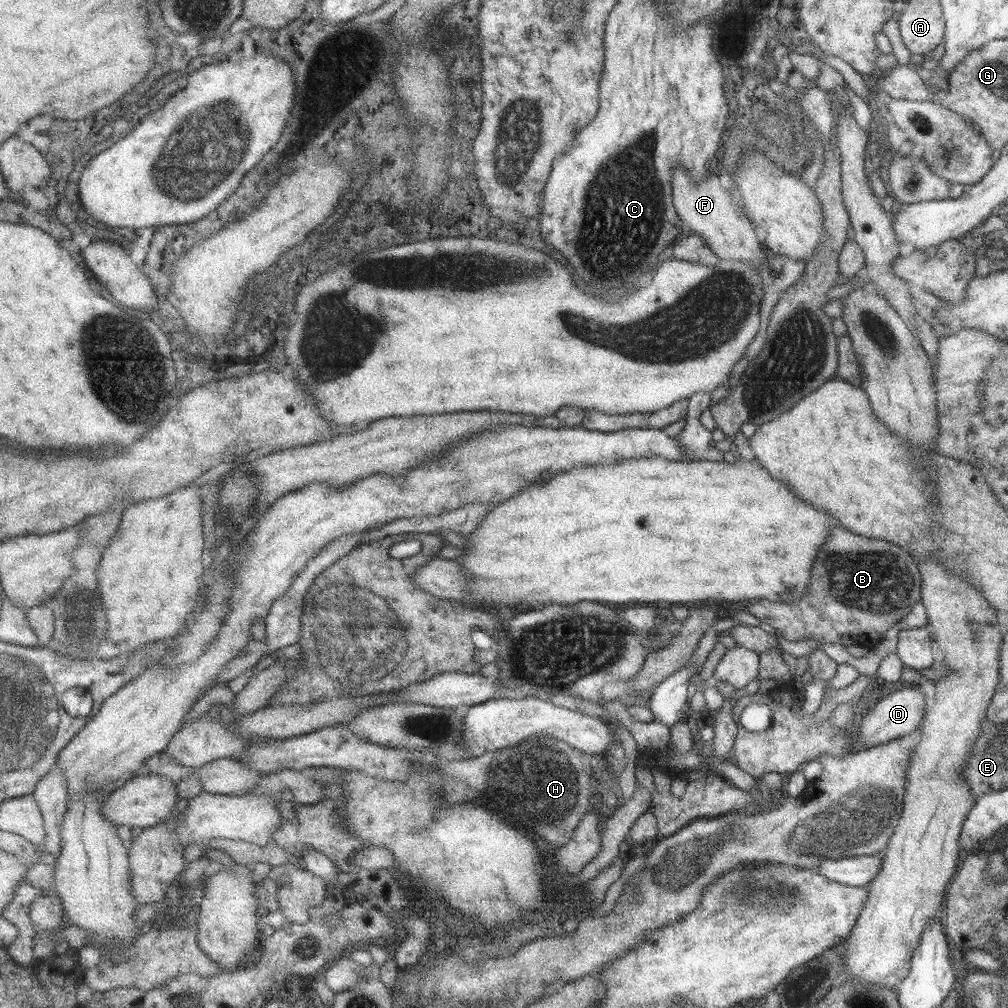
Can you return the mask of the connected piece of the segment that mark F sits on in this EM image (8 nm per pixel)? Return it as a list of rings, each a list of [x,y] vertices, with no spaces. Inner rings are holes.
[[[675,165],[671,173],[671,192],[676,215],[691,229],[691,234],[697,235],[714,252],[719,261],[748,262],[756,270],[768,265],[749,219],[731,202],[731,194],[719,186],[719,176],[707,174],[703,180],[693,182],[681,165]]]

